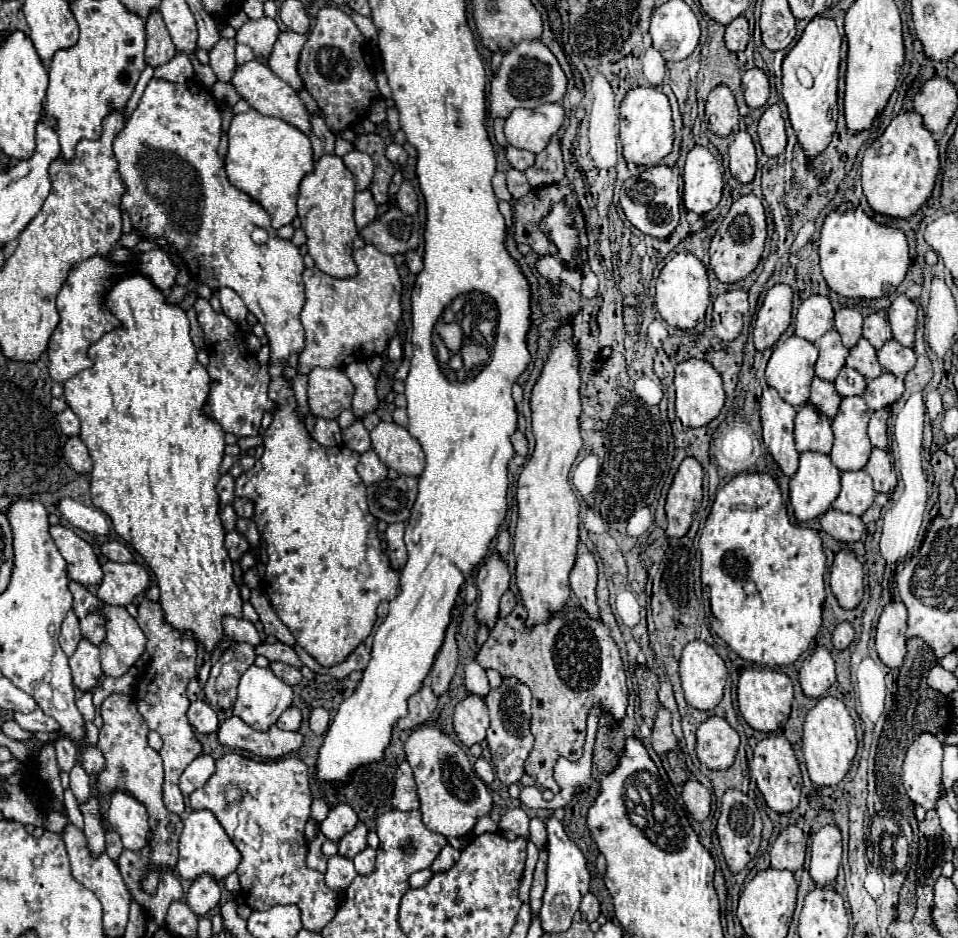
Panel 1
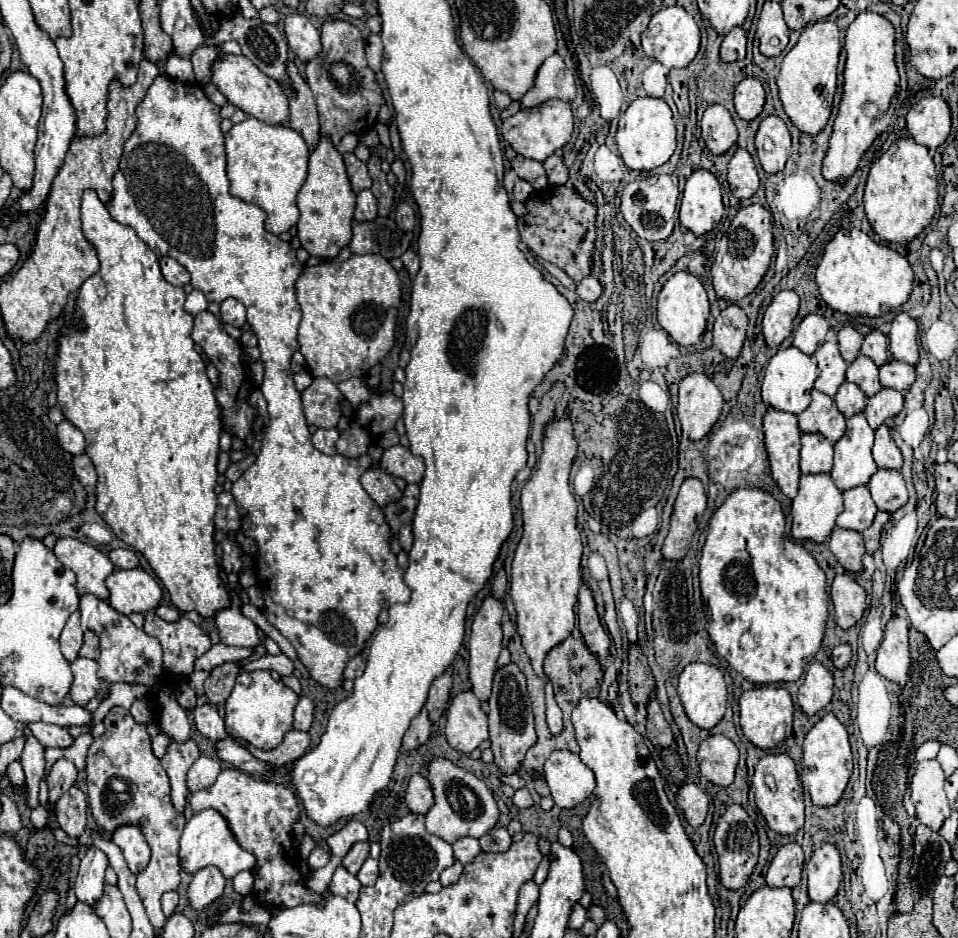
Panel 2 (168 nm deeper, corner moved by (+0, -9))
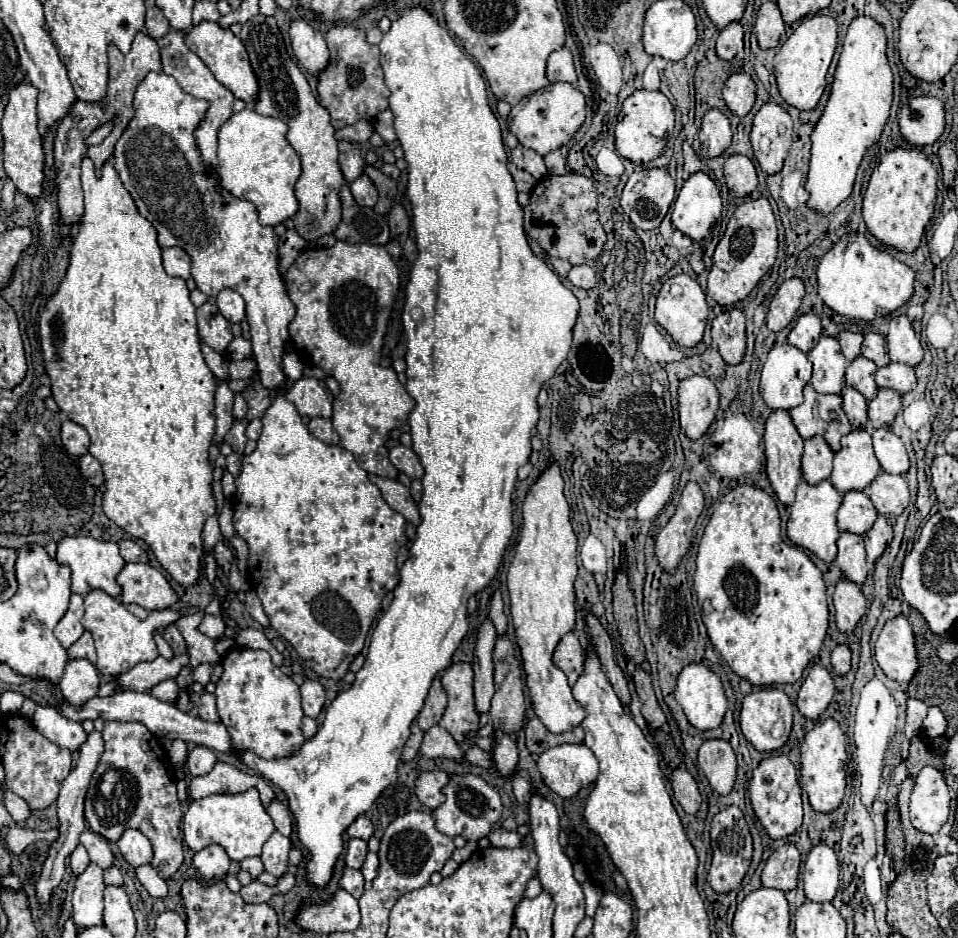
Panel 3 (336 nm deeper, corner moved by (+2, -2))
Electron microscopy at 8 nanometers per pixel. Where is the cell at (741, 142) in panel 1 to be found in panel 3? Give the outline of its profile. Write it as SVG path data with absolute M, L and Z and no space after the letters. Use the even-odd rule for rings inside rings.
M729 155L725 161L725 181L729 187L729 193L733 197L745 197L757 187L757 171L749 157L745 155Z

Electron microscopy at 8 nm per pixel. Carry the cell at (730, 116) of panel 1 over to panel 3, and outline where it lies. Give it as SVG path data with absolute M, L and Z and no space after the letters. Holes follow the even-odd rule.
M709 109L699 129L701 155L717 157L731 145L731 123L719 109Z

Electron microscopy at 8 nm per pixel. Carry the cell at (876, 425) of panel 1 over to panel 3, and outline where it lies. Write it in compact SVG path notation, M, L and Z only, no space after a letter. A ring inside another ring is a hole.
M881 427L873 431L873 447L875 447L875 455L883 471L893 473L893 475L907 473L909 469L907 451L901 439L889 427Z

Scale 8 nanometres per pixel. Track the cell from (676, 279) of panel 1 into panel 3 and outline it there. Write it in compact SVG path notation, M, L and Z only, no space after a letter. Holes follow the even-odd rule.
M675 275L669 277L657 295L657 307L655 307L655 321L673 337L675 343L681 347L693 347L701 341L705 325L707 325L707 301L705 293L699 287L697 281L693 281L689 275Z

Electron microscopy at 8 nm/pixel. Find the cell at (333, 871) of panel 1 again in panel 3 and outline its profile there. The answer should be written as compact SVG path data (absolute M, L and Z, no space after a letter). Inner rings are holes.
M345 867L343 875L339 879L339 887L345 889L345 891L349 891L355 899L359 899L363 895L363 875L361 875L361 871Z

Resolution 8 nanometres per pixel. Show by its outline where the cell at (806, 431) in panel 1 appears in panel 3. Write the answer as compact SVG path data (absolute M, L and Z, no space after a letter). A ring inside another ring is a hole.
M821 435L805 439L805 451L801 459L803 479L811 485L827 479L833 469L833 451Z

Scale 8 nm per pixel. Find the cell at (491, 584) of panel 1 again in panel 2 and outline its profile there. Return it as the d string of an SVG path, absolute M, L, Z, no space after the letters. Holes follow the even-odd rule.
M487 596L479 612L475 614L469 640L469 678L473 694L485 702L491 696L491 682L501 652L501 620L503 602Z

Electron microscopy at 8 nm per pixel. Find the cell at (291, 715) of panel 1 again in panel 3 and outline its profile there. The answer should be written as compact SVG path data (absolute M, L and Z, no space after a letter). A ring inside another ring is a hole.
M305 681L301 685L301 701L303 701L303 713L307 717L317 717L323 709L325 703L325 691L321 687L321 683L317 681Z

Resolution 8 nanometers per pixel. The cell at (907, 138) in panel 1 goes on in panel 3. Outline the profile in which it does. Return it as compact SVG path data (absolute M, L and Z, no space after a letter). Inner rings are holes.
M897 147L887 151L873 169L867 191L863 195L863 219L873 237L899 251L911 253L917 249L927 223L935 211L937 169L921 149Z

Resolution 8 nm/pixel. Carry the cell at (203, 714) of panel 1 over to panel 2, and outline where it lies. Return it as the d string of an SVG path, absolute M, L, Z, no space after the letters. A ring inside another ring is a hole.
M203 704L203 706L195 708L195 726L203 736L207 736L213 742L227 736L223 718L219 716L217 708L211 704Z

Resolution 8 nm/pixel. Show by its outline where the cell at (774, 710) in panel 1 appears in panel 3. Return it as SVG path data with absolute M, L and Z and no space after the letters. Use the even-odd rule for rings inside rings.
M761 687L743 697L739 723L741 723L743 735L747 737L747 741L753 743L753 747L757 751L771 753L771 751L779 749L781 745L785 745L785 741L791 733L791 717L793 717L793 705L791 705L789 697L785 695L785 691L781 691L777 687Z

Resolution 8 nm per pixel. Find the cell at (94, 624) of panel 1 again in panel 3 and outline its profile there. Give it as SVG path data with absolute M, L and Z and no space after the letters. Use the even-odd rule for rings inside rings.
M85 631L83 635L81 635L81 639L79 641L75 641L69 649L67 649L67 653L69 653L69 659L89 659L91 663L95 661L95 645L93 645L93 637L91 637L91 633L89 631Z

